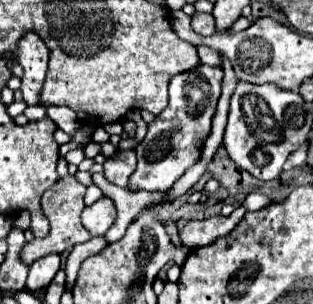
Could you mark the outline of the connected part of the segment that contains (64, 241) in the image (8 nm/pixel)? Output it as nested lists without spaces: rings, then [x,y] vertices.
[[[67,174],[63,178],[59,178],[41,198],[41,208],[43,214],[47,216],[47,220],[51,222],[51,232],[45,238],[33,238],[29,244],[25,244],[23,248],[23,262],[25,264],[33,264],[35,260],[39,260],[41,256],[47,254],[63,254],[67,250],[71,250],[73,246],[87,242],[91,238],[91,234],[85,230],[85,226],[81,224],[81,212],[85,208],[83,204],[83,194],[85,194],[85,186],[77,182],[75,176]]]

